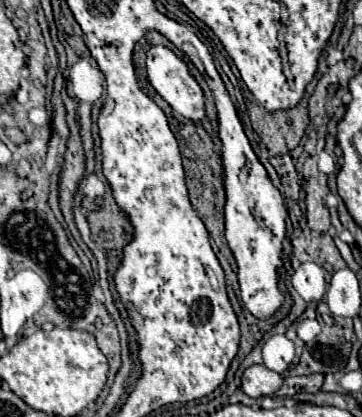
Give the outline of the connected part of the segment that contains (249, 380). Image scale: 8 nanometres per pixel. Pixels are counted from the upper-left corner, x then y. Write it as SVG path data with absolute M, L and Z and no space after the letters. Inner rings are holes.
M252 365L242 373L242 391L248 397L262 397L272 395L282 385L282 377L268 371L262 365Z

